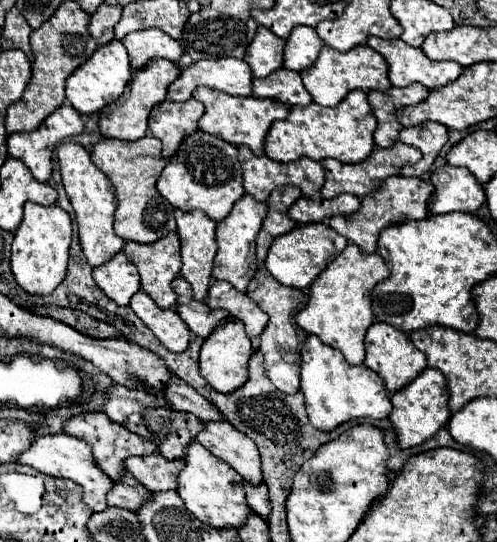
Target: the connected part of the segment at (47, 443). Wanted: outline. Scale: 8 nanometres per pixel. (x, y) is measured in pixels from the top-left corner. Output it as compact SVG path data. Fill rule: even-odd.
M36 433L32 445L16 461L22 463L22 465L30 465L30 467L34 467L34 469L38 469L40 473L46 473L46 475L64 477L64 479L76 481L78 485L84 487L84 503L94 513L106 509L106 493L112 487L112 479L108 475L104 475L94 465L90 445L82 443L82 439L76 439L76 437L66 435L66 433L62 433L62 435L60 433L58 435L52 435L52 433Z

